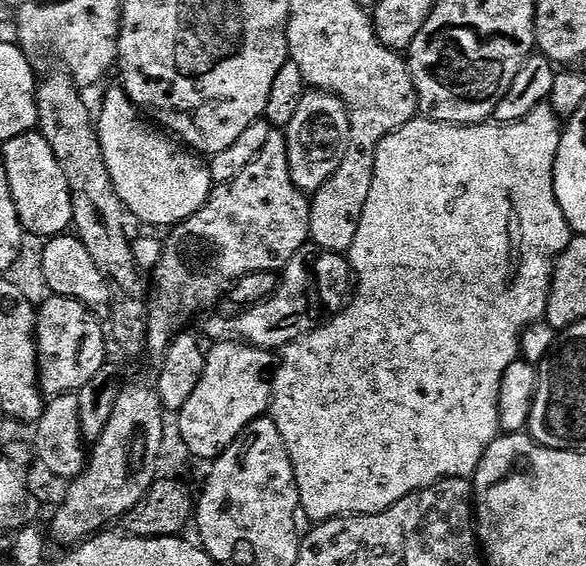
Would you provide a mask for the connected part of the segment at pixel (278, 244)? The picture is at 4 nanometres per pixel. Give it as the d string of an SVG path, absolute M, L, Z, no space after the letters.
M273 128L266 148L234 180L221 182L204 206L167 231L164 247L150 278L146 350L163 355L173 338L195 314L208 310L250 272L283 271L286 263L309 245L309 195L290 180L288 140L285 131Z

